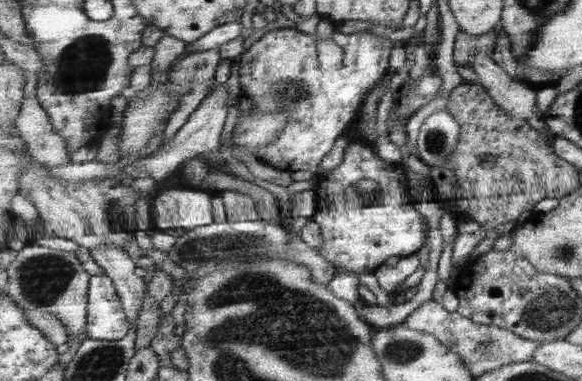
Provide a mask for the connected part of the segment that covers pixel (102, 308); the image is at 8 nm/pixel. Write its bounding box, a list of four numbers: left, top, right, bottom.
[86,273,132,341]

